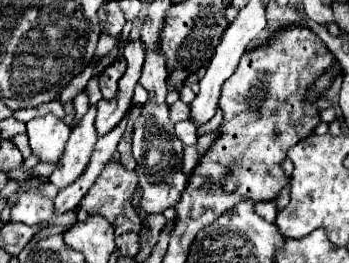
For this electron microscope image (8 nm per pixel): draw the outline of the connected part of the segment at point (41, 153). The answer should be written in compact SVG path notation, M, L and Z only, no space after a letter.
M54 115L28 121L30 147L32 147L32 153L40 159L40 163L58 165L58 161L62 159L62 151L66 147L68 135L70 135L70 127L64 125L64 121Z

